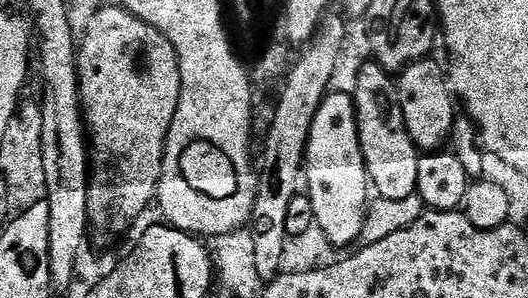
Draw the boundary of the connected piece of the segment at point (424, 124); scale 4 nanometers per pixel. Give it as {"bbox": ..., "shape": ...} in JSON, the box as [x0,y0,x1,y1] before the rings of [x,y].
{"bbox":[398,60,458,152],"shape":[[[432,60],[411,62],[409,66],[404,67],[398,74],[398,101],[404,117],[404,126],[417,150],[436,152],[449,141],[458,113],[452,107],[454,94],[441,67],[439,70]]]}

